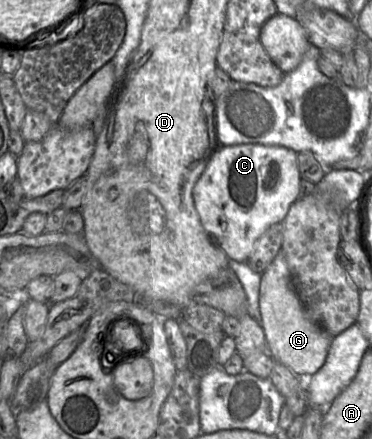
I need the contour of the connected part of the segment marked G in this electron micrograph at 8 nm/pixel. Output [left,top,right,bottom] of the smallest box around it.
[259,250,333,379]

